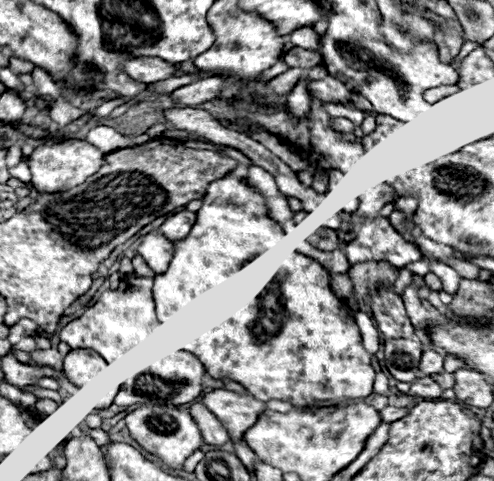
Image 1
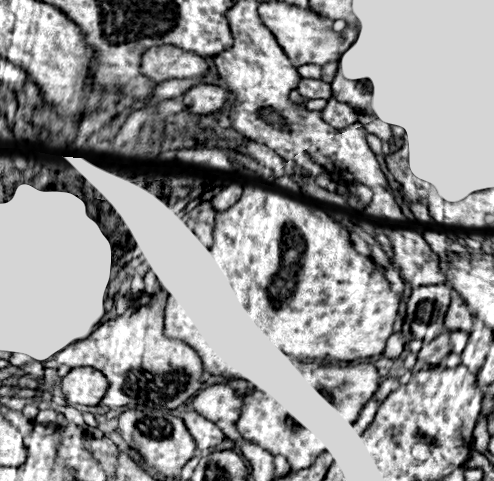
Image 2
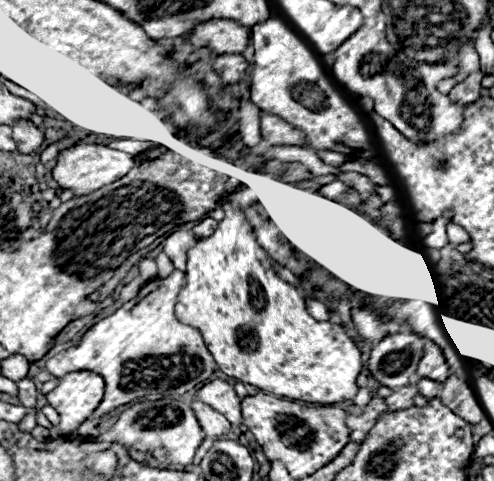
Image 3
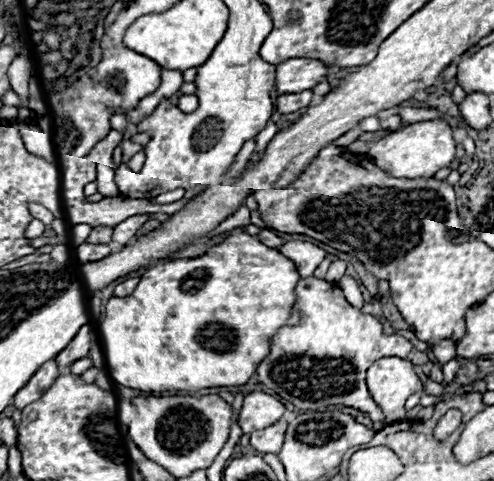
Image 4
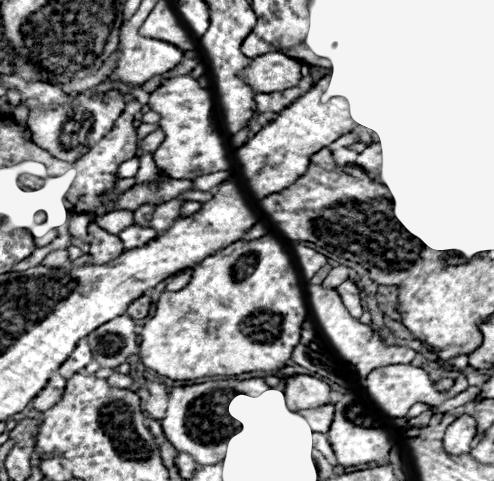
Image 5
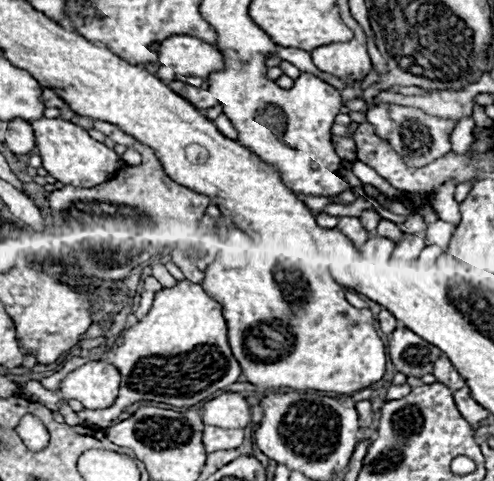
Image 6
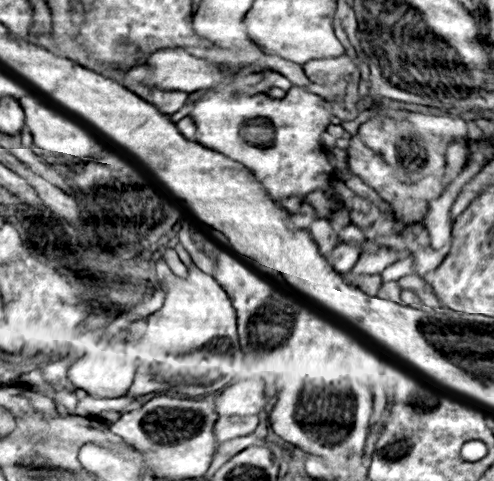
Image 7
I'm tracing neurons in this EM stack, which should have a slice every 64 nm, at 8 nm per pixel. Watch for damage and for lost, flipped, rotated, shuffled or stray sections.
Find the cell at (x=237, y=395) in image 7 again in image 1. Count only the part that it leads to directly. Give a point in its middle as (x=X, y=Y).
(x=235, y=411)

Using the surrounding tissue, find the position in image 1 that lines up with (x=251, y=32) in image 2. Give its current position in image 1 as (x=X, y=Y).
(x=236, y=17)

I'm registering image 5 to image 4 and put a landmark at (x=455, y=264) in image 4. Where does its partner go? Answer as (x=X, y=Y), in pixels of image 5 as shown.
(x=462, y=277)

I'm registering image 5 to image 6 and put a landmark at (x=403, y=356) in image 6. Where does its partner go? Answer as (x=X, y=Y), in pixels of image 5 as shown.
(x=122, y=344)

